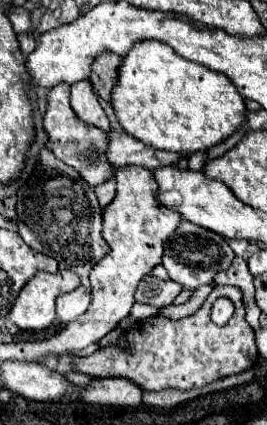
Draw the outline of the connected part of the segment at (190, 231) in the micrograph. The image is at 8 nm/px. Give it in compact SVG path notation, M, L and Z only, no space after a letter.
M184 220L174 230L174 234L170 236L170 242L166 242L166 252L162 256L162 266L166 268L168 276L174 282L182 284L186 290L194 290L202 284L212 284L214 276L220 270L230 268L232 258L234 258L234 252L220 234L210 232L206 228L200 228L200 226Z

